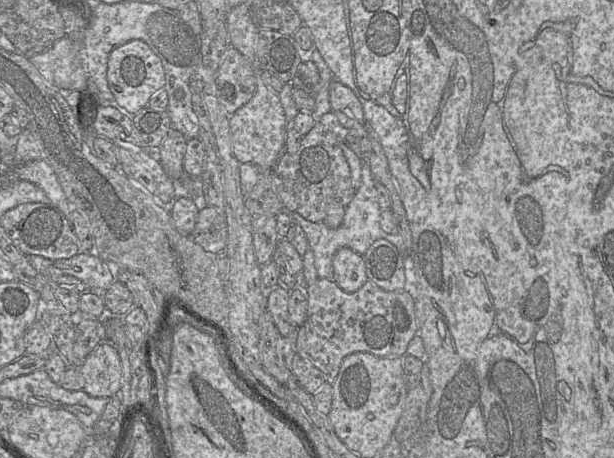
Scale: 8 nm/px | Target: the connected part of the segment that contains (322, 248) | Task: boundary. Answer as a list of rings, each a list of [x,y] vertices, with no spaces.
[[[366,160],[361,161],[361,185],[355,192],[352,201],[345,207],[342,223],[337,228],[330,228],[324,222],[311,222],[294,211],[288,211],[288,215],[293,222],[300,227],[313,252],[314,264],[318,278],[332,279],[332,259],[335,253],[343,247],[350,248],[360,255],[364,255],[368,248],[378,239],[386,239],[396,246],[405,255],[405,276],[406,286],[412,297],[417,298],[417,277],[413,264],[413,259],[407,255],[404,241],[399,234],[388,234],[380,226],[381,209],[377,201],[376,181],[370,171]]]

